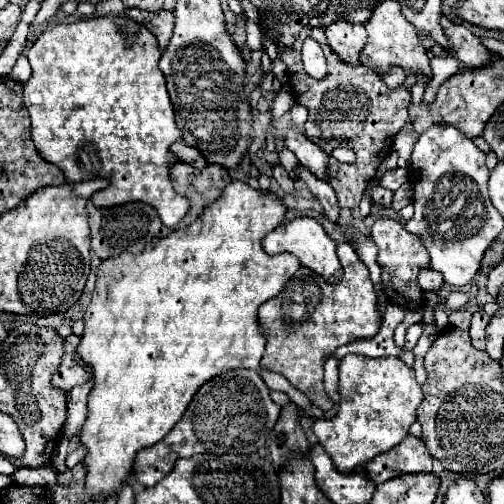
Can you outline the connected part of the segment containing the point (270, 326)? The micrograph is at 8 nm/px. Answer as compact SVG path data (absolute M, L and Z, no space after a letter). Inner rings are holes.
M349 242L337 246L337 256L345 268L339 284L327 284L315 272L301 268L285 284L277 298L261 304L259 326L267 336L261 368L277 372L289 380L309 402L321 410L329 410L333 402L323 388L323 364L331 352L341 344L349 344L363 338L373 338L381 326L381 314L377 308L377 294L373 290L367 266L357 258L357 252Z

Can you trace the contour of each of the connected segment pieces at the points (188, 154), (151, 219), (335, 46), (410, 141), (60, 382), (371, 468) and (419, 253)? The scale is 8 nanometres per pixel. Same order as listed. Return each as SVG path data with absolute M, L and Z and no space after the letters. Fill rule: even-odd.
M181 140L175 142L175 146L171 148L171 152L179 158L179 162L191 164L193 168L205 168L207 162L203 160L203 156L199 156L199 152L195 152L195 148L187 148Z
M89 200L87 216L89 216L89 228L91 228L91 248L101 260L119 256L123 252L141 254L153 238L167 234L167 228L159 220L157 212L149 204L143 204L143 202L123 204L123 206L115 206L115 208L95 208Z
M335 20L327 30L329 48L347 64L359 64L359 54L367 44L367 32L361 24L347 24L345 20Z
M411 132L407 136L397 136L393 140L393 148L399 152L399 162L397 162L399 168L407 168L409 166L409 156L411 156L411 150L413 150L415 142L417 142L417 134L415 132Z
M67 336L65 344L63 344L63 360L61 360L61 368L55 370L53 378L51 378L51 386L63 392L69 392L71 388L83 384L83 380L87 380L87 370L83 366L73 364L73 356L71 350L75 350L79 346L79 338L77 336Z
M407 436L401 444L391 448L391 452L385 452L383 456L377 456L371 460L365 470L373 484L387 482L401 474L419 474L419 472L431 472L431 454L427 452L427 446L421 438Z
M391 218L377 220L373 224L371 236L373 236L375 244L379 246L377 262L381 266L383 292L389 298L389 304L397 304L407 310L425 308L425 296L423 296L421 286L417 284L417 276L419 276L421 268L429 268L429 256L421 244L421 240L415 234L409 234L405 230L405 226L401 226L397 220L391 220Z

